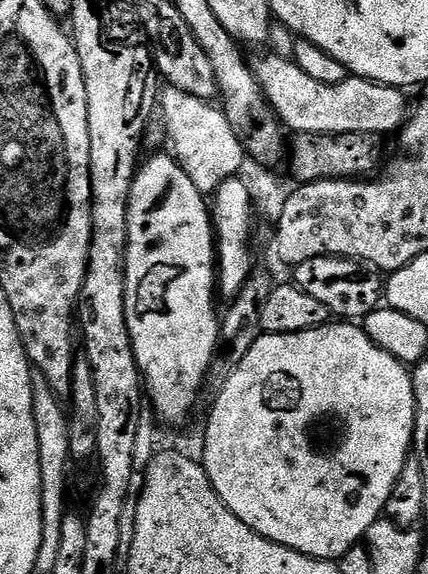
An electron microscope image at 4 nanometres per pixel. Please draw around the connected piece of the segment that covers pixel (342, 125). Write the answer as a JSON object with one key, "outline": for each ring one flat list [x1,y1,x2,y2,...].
{"outline":[[268,55,254,63,256,80,264,86,268,103,276,110,289,132,302,135,341,135,362,133,383,137,387,131,399,132,408,121,410,99,399,87,386,87,368,79,349,77,338,85,322,85,306,77,291,58]]}

